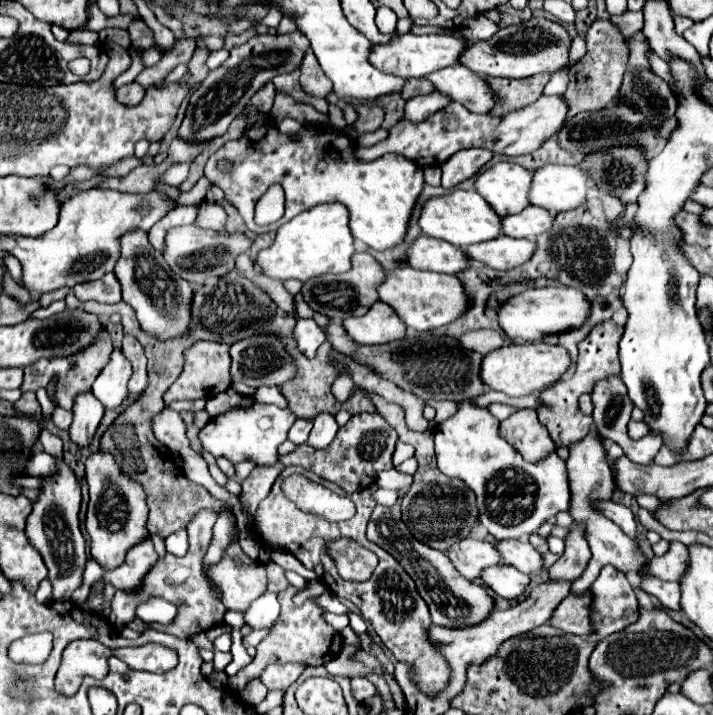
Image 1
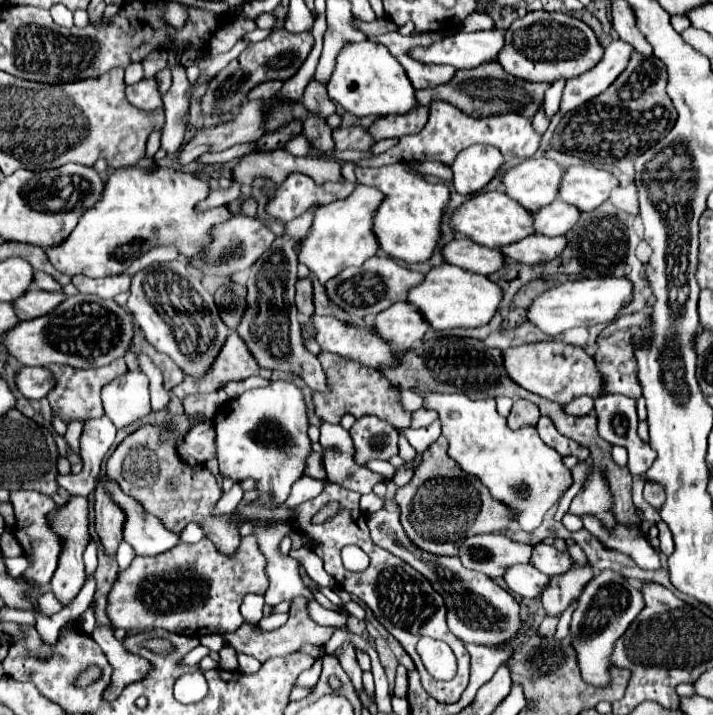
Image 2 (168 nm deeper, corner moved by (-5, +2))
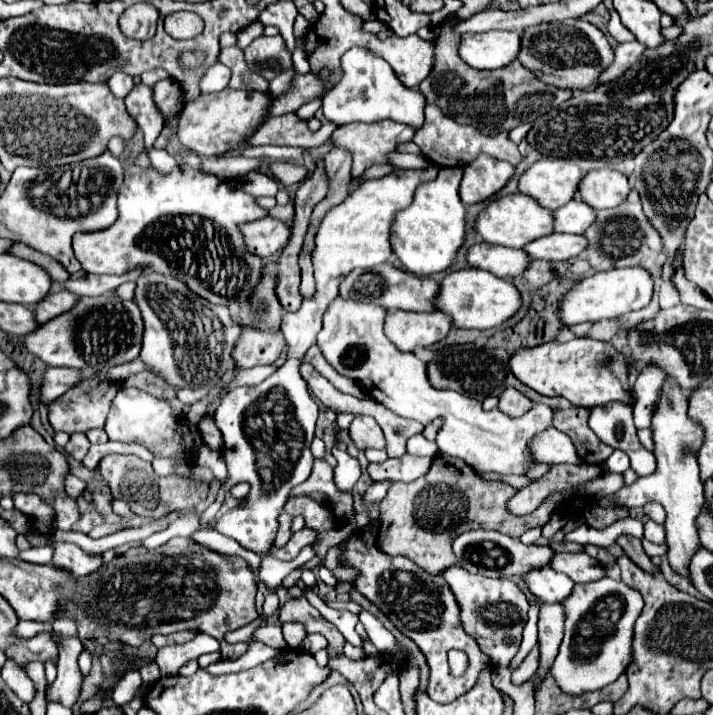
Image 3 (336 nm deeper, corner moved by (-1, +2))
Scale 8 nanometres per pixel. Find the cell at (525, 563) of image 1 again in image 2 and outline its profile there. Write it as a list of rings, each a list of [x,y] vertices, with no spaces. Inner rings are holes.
[[[537,544],[533,548],[533,556],[531,556],[531,564],[545,572],[547,576],[559,576],[565,574],[567,570],[571,570],[575,566],[573,558],[567,552],[559,552],[553,546],[547,544]]]

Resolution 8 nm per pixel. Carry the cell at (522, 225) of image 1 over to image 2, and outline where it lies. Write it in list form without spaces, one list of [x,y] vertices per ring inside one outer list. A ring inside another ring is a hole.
[[[555,200],[547,208],[541,208],[541,212],[535,212],[535,230],[545,236],[563,236],[577,224],[581,216],[581,210],[563,202]]]

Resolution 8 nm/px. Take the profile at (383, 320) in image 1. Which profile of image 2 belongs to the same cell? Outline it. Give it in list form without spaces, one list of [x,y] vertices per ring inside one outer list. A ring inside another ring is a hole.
[[[397,302],[373,320],[377,332],[393,344],[405,344],[410,350],[421,350],[429,322],[417,312],[415,304]]]

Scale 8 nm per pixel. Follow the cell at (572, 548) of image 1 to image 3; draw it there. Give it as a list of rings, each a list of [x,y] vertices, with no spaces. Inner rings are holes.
[[[543,602],[539,608],[539,644],[541,644],[541,664],[539,668],[543,670],[541,676],[547,674],[549,666],[553,664],[557,656],[557,648],[561,644],[563,636],[563,620],[565,620],[565,610],[563,604],[547,604]]]

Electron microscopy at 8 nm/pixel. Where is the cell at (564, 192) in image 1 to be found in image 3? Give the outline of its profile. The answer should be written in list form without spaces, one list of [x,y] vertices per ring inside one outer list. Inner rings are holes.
[[[591,170],[587,172],[577,188],[577,198],[589,204],[593,210],[615,208],[629,192],[629,180],[617,170]]]

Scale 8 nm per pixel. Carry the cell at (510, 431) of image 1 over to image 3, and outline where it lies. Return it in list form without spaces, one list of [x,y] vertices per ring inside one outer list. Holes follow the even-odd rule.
[[[507,388],[499,398],[499,410],[503,414],[507,414],[509,418],[523,416],[531,406],[533,406],[533,402],[527,396],[523,396],[521,392],[517,392],[515,388]]]

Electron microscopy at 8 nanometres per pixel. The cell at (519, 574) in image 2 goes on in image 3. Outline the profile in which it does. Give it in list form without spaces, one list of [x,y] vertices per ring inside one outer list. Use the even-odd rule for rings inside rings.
[[[547,566],[525,572],[523,580],[529,592],[541,602],[563,602],[575,586],[573,580],[569,580],[569,576],[559,574]]]

